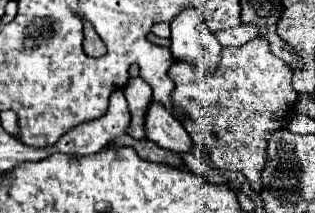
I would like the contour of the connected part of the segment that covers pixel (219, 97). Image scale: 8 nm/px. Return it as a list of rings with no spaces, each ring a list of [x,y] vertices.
[[[259,36],[253,42],[247,42],[241,48],[223,48],[221,62],[213,72],[201,72],[195,64],[175,60],[169,68],[169,78],[175,82],[175,88],[171,92],[171,104],[185,114],[183,126],[191,134],[193,142],[209,154],[211,164],[217,170],[239,170],[249,180],[251,188],[256,193],[261,191],[261,172],[267,158],[267,144],[271,138],[271,132],[281,130],[281,118],[293,116],[293,108],[297,102],[297,92],[293,90],[293,72],[287,62],[273,56],[269,48],[269,40]]]

